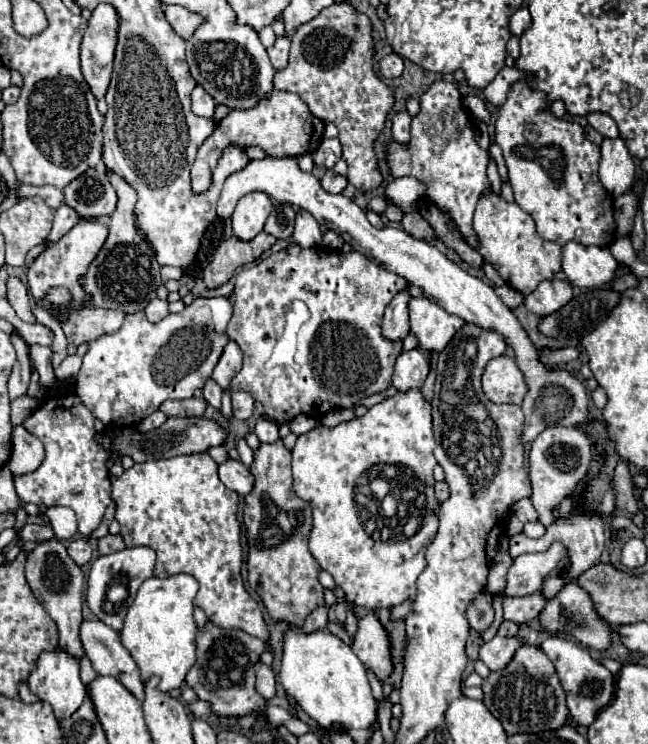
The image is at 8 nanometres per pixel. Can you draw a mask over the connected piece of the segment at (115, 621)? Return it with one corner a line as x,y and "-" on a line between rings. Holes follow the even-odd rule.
130,547
122,549
110,555
102,555
92,563
90,575
88,575
88,591
86,591
86,603
92,609
92,613
112,629
120,631
124,625
124,617
128,607
132,605
138,587
152,577
154,573
154,563
156,563
156,551
150,547
-
112,589
122,589
124,599
122,601
110,601
110,591

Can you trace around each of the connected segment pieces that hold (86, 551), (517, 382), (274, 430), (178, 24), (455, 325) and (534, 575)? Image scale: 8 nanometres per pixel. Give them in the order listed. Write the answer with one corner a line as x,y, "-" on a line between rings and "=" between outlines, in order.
76,537
72,541
68,541
68,555
74,559
76,565
86,565
92,557
92,549
88,545
88,541
84,537
=
508,355
492,359
482,375
482,389
492,403
516,403
520,405
528,385
516,361
=
260,419
256,421
253,432
260,443
274,443
278,439
278,423
274,423
272,419
=
166,5
164,11
166,11
166,19
172,25
172,29
184,39
190,39
194,31
206,21
202,15
196,15
180,5
=
426,297
410,299
410,333
418,339
418,347
424,351
440,353
454,337
454,333
464,325
464,319
446,313
442,307
=
554,543
546,553
518,555
506,575
506,597
526,597
542,589
548,573
566,557
566,549
560,543

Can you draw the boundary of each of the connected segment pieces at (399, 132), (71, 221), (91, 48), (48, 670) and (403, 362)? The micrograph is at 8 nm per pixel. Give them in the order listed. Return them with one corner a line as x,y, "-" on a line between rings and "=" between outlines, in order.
406,109
394,113
394,117
392,117
392,135
394,135
396,141
408,143
408,137
410,137
410,113
=
66,205
58,207
56,215
54,215
54,227
52,227
50,235
44,239
44,245
60,241
76,223
78,223
78,219
76,219
74,211
70,211
70,207
66,207
=
98,5
92,11
88,29
82,39
82,75
96,99
102,99
106,95
110,83
116,31
118,15
114,7
=
56,649
54,653
40,653
36,667
32,669
30,677
28,677
28,685
30,691
44,703
52,705
54,715
58,715
56,719
68,719
84,701
86,697
86,687
80,681
80,659
76,659
74,655
70,655
66,649
=
412,349
408,353
402,353
396,359
394,375
392,375
392,385
400,391
406,393
410,389
420,389
430,373
430,363
422,355
420,349

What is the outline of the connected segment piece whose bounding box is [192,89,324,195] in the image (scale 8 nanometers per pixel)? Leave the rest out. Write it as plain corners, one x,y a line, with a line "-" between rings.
272,89
270,97
258,101
252,109
232,109
228,117
224,117
214,133
202,143
198,149
198,157
192,165
192,191
194,193
206,193
212,185
212,173
218,165
222,153
226,147
260,147
272,157
298,157
304,153
314,153
322,141
324,135
324,121
314,117
308,109
308,105
296,95
288,91

